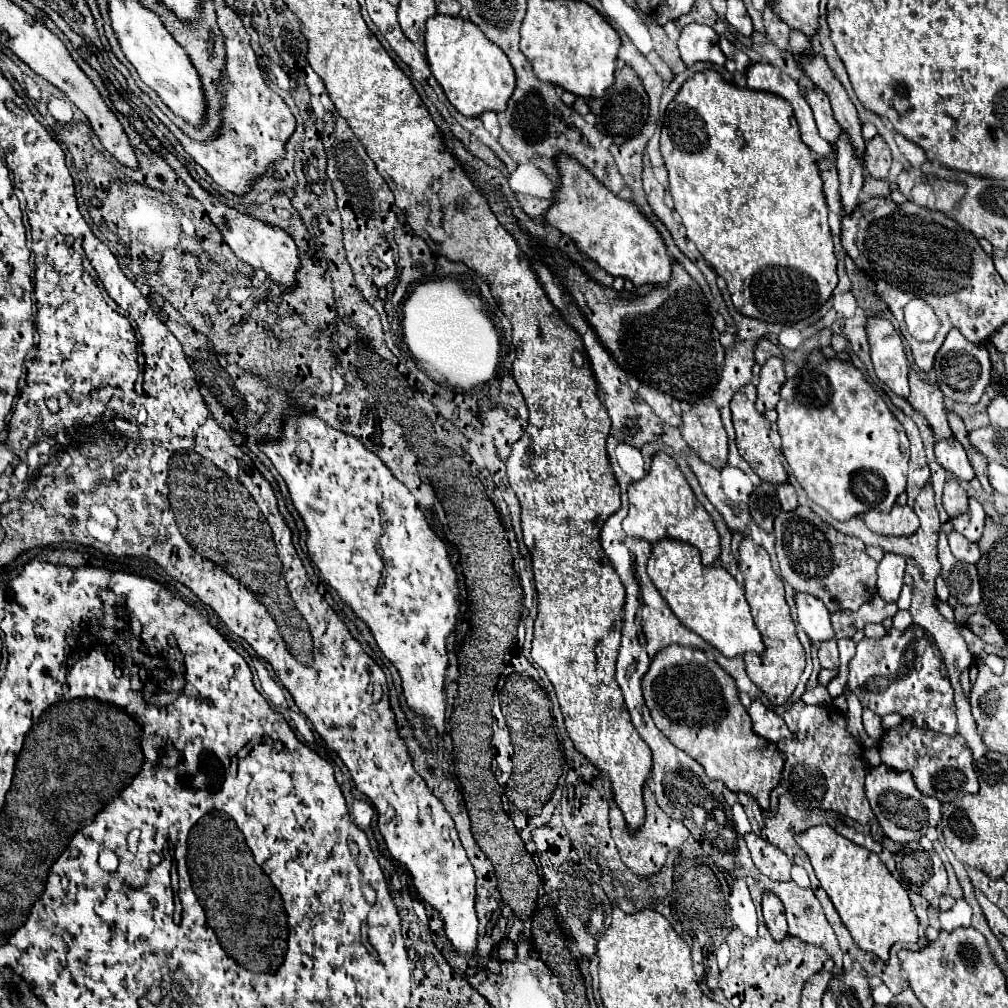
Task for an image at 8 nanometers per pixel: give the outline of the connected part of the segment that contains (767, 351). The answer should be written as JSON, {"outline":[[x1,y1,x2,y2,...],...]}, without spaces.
{"outline":[[762,337,760,341,758,341,758,345,754,347,754,361,758,363,758,365,762,365,762,363,766,363,766,359,768,357,780,357,780,349,774,345,774,343,770,343,766,337]]}

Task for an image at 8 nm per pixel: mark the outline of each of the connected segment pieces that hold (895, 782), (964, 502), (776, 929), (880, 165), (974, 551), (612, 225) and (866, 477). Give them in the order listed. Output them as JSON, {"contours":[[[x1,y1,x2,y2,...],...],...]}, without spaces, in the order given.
{"contours":[[[880,763,878,767,868,769,864,789,880,827,896,843,920,839,926,835,928,827,936,827,936,823,940,821,940,801,936,797,922,795,910,771,894,771,892,767]],[[948,479,946,487,944,487,942,503,944,503,944,509,950,517,962,515,962,511,966,511,966,507,968,507,968,495,966,495,964,487,958,481]],[[764,893,762,895,762,915,764,915,764,923,770,929,774,939,786,937,788,925,786,925,784,907,782,907,782,901,774,893]],[[876,135,872,141,866,143,866,157,864,157,864,167,866,171,876,177,876,179,888,179,892,165,892,155,888,143]],[[956,531,948,537,950,541,950,551,958,561,966,561,966,563,978,563,980,559,980,549,976,543,968,541,964,535,958,535]],[[560,155,558,167,562,181,554,205,546,213,546,221,570,235,576,241,576,247,610,275,628,277,634,287,646,283,666,283,672,273,672,259,666,255,660,233,640,213,640,209,634,203,610,193,590,171,584,171,578,161]],[[824,359,822,363,802,365,802,369,782,385,776,411,782,455,792,467,796,481,814,503,838,521,848,521,856,515,864,515,866,511,888,513,892,509,896,497,906,489,910,453,908,437,884,399,868,385,864,375,850,361]]]}

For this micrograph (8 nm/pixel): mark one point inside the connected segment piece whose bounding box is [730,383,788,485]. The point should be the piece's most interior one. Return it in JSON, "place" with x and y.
{"place":[752,438]}

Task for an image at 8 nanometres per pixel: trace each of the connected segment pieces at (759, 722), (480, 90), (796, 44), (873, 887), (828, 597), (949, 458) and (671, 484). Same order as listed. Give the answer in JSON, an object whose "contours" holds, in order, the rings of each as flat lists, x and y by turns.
{"contours":[[[760,699,752,701,752,705,748,707,748,713,752,717,754,731,760,737,764,737,764,739,768,739,772,743,776,743,780,739,792,739,784,719,780,715,776,715,772,709,768,709]],[[434,15,426,21,426,57,448,101,466,117,478,117,484,111,504,111,516,89,516,75,506,53,468,19]],[[795,29,790,31,789,44,791,52,796,60,798,60,799,52,811,48,808,38,801,32]],[[830,825,810,827,798,833,796,841,808,853,822,889,828,891,830,901,860,949,888,961,888,951,894,943,918,941,918,919,910,905,908,893,892,877,876,853,846,841]],[[810,507,780,513,774,521,774,535,782,579,798,593,810,593,822,599,830,613,838,609,856,611,876,595,876,561,868,557,866,545,858,537,844,535,824,523]],[[954,437,940,439,940,441,936,441,934,451,936,451,938,463,946,471,950,471,958,481,972,481,974,479,974,469,968,463,966,451,958,439,954,439]],[[658,451,652,459,648,475,628,487,628,497,630,497,630,511,622,523,626,535,646,539,652,545,658,543,660,539,672,537,694,545,700,551,704,565,714,565,718,561,720,557,718,531,710,515,702,507,702,503,696,499,692,487,686,483,686,477,678,469,678,463,670,455]]]}

